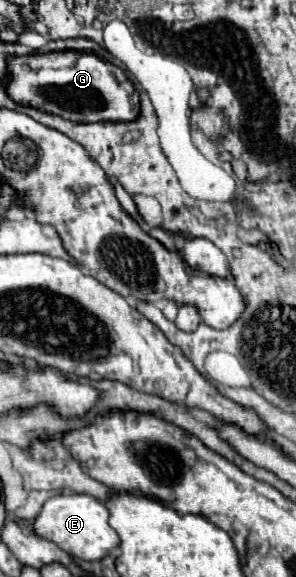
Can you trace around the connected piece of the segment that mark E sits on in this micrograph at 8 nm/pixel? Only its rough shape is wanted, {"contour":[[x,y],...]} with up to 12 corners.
{"contour":[[88,494],[50,498],[34,532],[80,560],[120,546]]}

